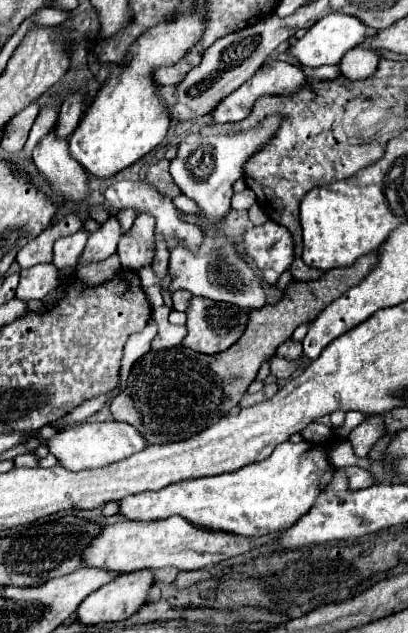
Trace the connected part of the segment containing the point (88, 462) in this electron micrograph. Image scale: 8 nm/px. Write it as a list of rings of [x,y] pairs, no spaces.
[[[106,421],[106,423],[82,423],[82,425],[62,427],[52,439],[46,441],[46,447],[62,467],[72,471],[82,471],[82,469],[96,469],[126,459],[128,455],[142,451],[146,447],[146,441],[132,425]]]

